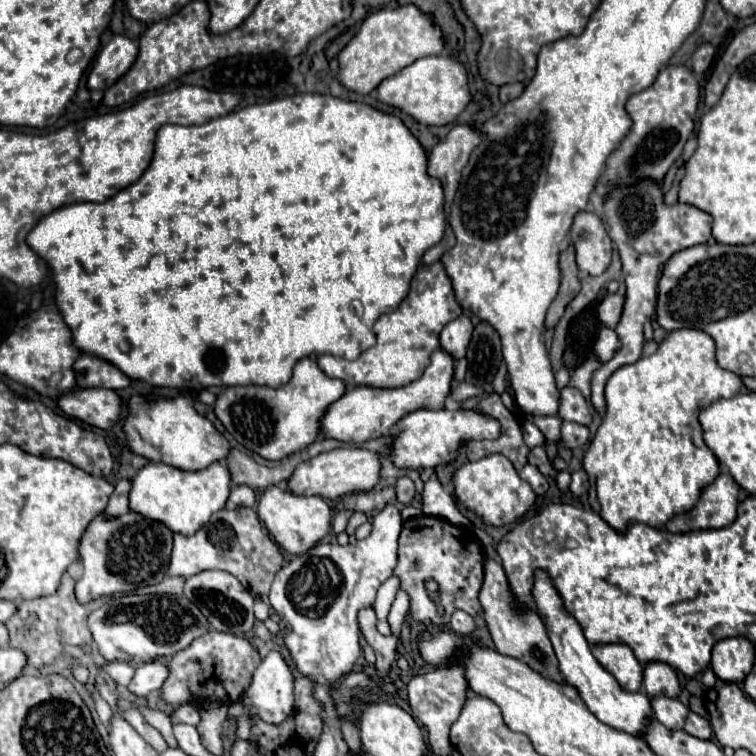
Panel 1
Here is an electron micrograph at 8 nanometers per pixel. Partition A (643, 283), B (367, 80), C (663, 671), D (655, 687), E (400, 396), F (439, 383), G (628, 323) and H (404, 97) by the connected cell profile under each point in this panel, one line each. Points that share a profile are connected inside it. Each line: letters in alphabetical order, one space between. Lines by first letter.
A G
B
C D
E F
H

